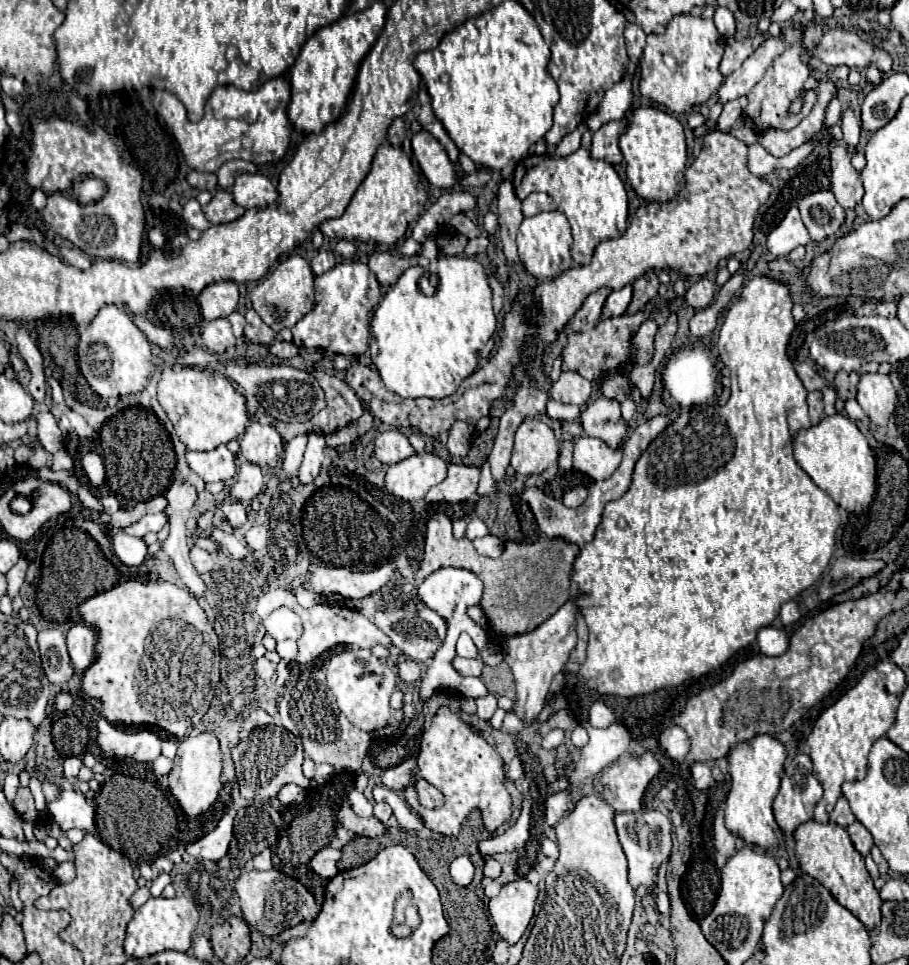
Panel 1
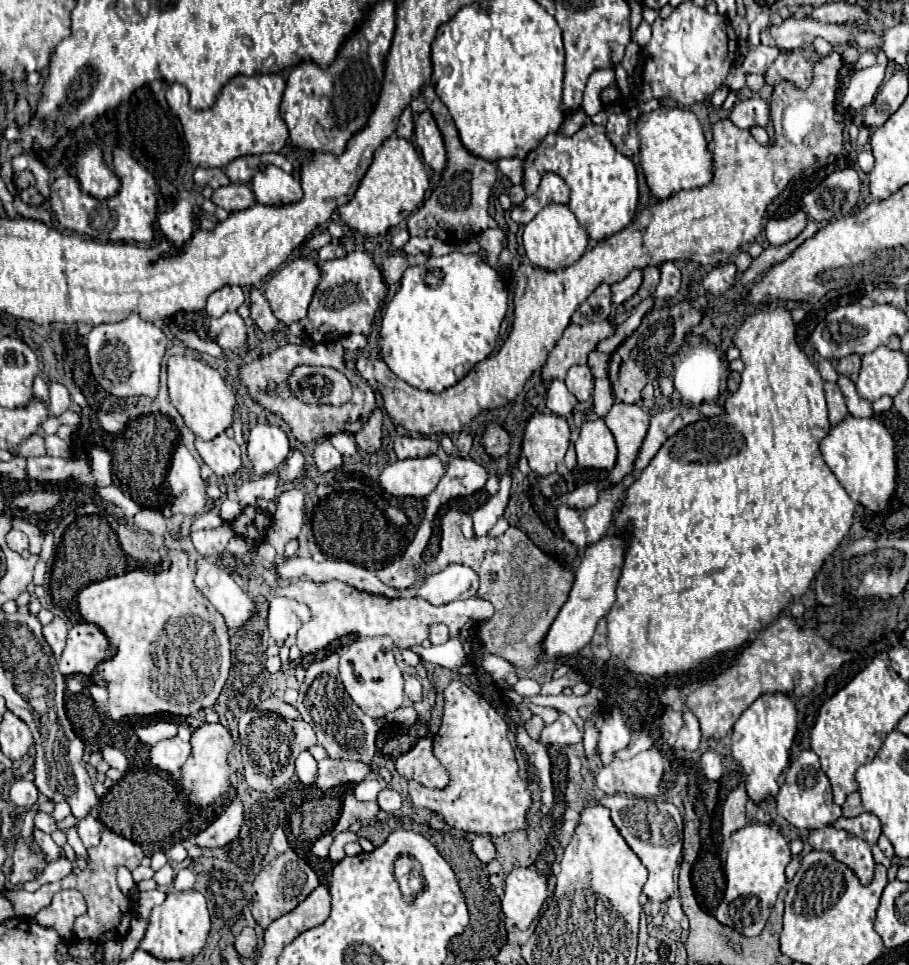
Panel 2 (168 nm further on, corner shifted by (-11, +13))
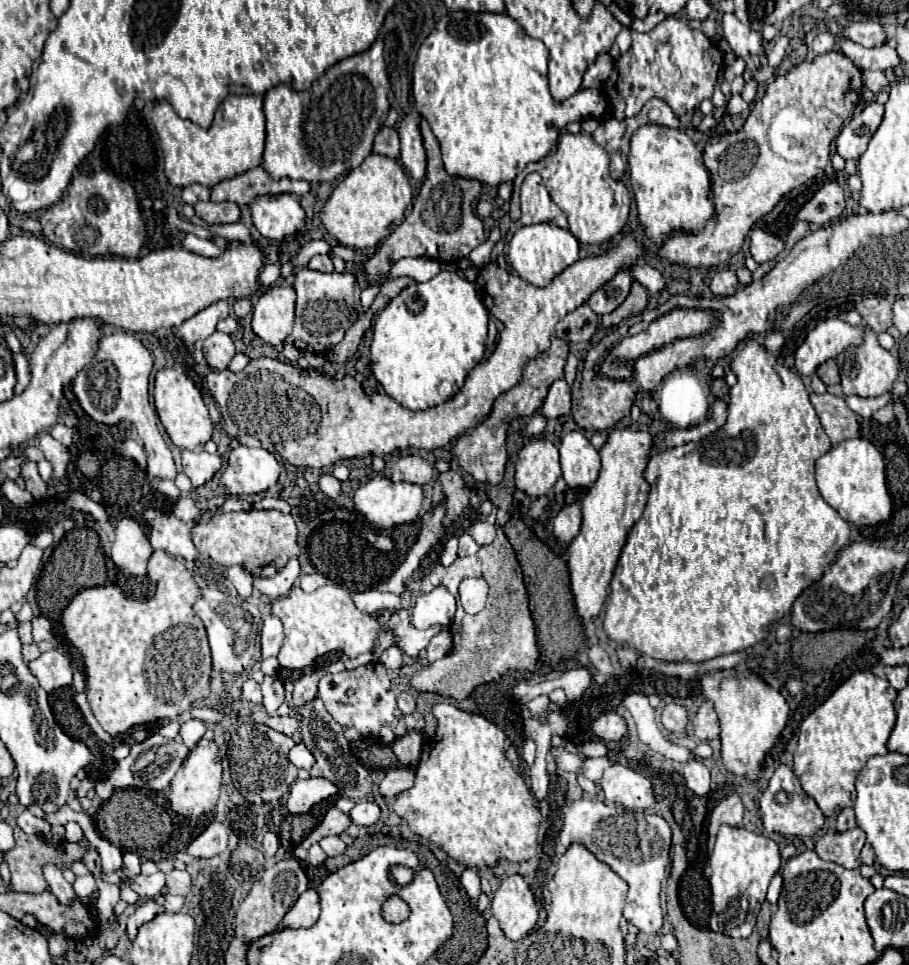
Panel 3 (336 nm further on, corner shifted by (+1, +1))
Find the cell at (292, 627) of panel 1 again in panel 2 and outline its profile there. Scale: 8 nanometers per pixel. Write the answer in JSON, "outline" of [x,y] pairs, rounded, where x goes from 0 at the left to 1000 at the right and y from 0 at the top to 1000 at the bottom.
{"outline":[[[301,619],[297,623],[297,635],[294,638],[297,660],[304,666],[312,666],[319,658],[323,658],[337,644],[341,641],[341,633],[334,625],[315,619]]]}

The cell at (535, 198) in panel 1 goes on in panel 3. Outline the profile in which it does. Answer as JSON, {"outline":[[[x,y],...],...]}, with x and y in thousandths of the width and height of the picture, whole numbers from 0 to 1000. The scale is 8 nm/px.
{"outline":[[[583,179],[576,185],[572,208],[574,208],[574,225],[572,225],[574,233],[607,231],[607,233],[614,233],[618,237],[625,237],[623,223],[607,208],[607,204],[601,198],[592,179]]]}

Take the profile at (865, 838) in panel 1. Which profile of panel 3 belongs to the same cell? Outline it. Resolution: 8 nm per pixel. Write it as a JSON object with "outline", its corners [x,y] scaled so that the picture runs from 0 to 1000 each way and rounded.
{"outline":[[[946,857],[922,863],[922,861],[911,861],[909,865],[900,867],[898,872],[898,884],[906,892],[922,894],[931,901],[944,901],[946,898],[946,882],[950,878],[950,861]]]}

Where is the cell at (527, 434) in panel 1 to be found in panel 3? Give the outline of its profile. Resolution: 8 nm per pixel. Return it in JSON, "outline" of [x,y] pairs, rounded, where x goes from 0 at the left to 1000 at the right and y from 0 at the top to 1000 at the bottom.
{"outline":[[[585,453],[570,469],[568,505],[583,515],[601,513],[618,492],[614,465],[607,457]]]}

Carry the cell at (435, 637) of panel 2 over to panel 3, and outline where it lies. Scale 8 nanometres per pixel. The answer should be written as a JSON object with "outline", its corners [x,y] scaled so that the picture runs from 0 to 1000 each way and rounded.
{"outline":[[[495,654],[482,656],[482,658],[471,666],[471,670],[469,670],[469,683],[471,683],[471,687],[477,687],[480,683],[484,683],[484,681],[495,673],[495,668],[497,668],[497,658],[495,658]]]}

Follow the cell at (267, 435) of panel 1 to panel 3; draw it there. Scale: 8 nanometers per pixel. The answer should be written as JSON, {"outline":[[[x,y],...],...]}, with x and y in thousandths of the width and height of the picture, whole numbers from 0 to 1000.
{"outline":[[[260,461],[253,467],[251,482],[242,494],[240,513],[277,513],[293,509],[306,498],[308,482],[304,472],[288,463]]]}

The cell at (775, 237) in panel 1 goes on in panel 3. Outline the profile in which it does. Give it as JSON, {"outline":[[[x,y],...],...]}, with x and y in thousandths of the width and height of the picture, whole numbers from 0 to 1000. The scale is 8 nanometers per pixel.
{"outline":[[[829,237],[827,246],[825,246],[825,262],[829,266],[829,270],[834,273],[843,273],[847,268],[851,268],[858,260],[862,258],[862,250],[854,244],[840,241],[838,237]]]}

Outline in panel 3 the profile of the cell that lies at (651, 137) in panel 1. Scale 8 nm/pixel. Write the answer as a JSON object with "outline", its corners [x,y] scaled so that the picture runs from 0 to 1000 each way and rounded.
{"outline":[[[719,127],[706,130],[695,140],[691,171],[693,171],[693,188],[702,212],[702,227],[708,233],[711,246],[719,254],[726,254],[730,248],[735,248],[741,237],[770,239],[777,233],[777,229],[783,225],[785,212],[781,206],[781,181],[772,167],[772,159],[766,159],[763,146],[752,136],[737,134],[730,130],[719,130]]]}

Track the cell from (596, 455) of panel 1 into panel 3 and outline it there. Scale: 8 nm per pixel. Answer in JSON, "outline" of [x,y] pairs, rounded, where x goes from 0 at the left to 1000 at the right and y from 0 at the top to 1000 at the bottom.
{"outline":[[[629,447],[616,461],[618,494],[625,505],[647,505],[658,496],[660,472],[640,447]]]}

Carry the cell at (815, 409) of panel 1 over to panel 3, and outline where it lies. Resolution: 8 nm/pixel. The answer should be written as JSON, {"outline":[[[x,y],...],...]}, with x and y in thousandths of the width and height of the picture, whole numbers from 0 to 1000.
{"outline":[[[891,407],[891,416],[893,416],[893,420],[902,432],[902,438],[906,442],[909,451],[913,453],[915,461],[922,461],[924,457],[928,457],[933,453],[946,451],[942,430],[937,424],[933,424],[928,413],[917,411],[913,407],[906,407],[906,409]]]}

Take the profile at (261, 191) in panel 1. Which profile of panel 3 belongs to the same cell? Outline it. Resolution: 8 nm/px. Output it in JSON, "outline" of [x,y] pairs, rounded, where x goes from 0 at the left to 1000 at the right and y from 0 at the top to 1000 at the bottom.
{"outline":[[[284,202],[273,217],[279,235],[297,250],[319,248],[334,237],[334,217],[321,202]]]}

